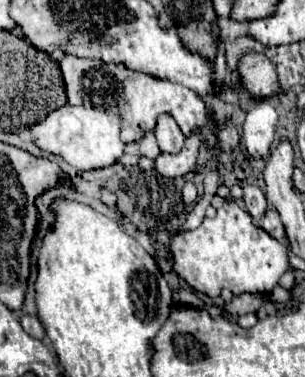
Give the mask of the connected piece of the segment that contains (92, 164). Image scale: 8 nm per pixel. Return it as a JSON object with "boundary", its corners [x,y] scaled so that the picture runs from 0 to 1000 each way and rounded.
{"boundary":[[[210,279],[170,300],[111,337],[98,337],[98,353],[111,363],[111,385],[125,385],[138,401],[203,416],[216,432],[230,432],[249,448],[328,448],[374,438],[380,422],[407,406],[407,379],[393,374],[393,316],[380,300],[321,289],[302,279]]]}

